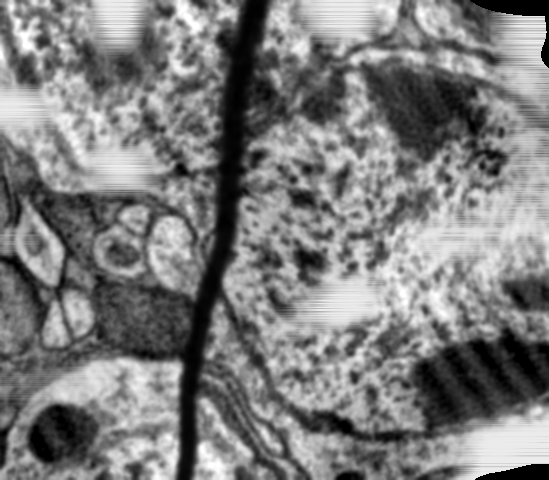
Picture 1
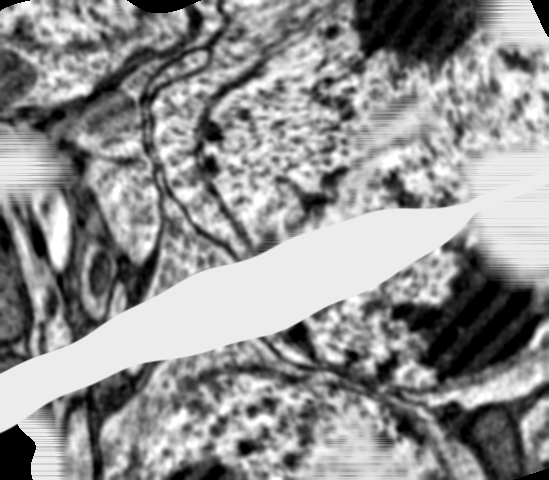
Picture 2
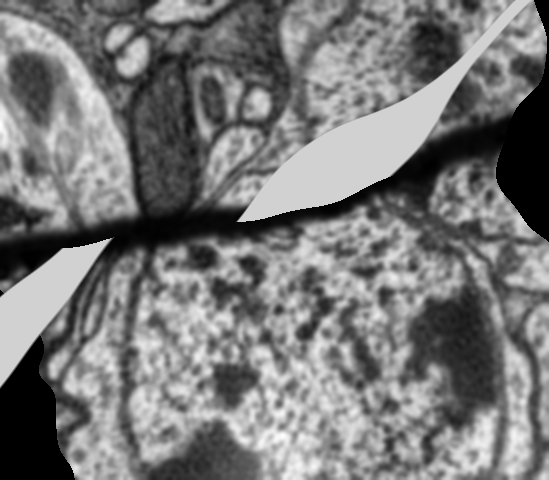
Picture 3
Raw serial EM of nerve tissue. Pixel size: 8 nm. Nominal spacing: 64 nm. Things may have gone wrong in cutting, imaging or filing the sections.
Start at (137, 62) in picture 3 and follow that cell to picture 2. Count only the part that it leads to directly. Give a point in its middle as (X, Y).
(52, 222)

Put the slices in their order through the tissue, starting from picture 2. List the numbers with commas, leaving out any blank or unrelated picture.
2, 1, 3

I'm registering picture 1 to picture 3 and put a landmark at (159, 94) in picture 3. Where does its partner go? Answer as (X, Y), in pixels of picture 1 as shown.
(109, 304)

